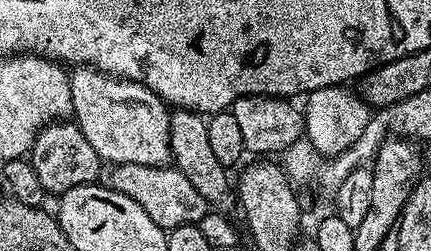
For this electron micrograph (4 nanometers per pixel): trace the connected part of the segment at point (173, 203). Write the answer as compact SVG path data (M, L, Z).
M110 162L102 165L99 182L115 192L123 192L123 196L131 196L131 200L135 200L135 204L139 204L139 208L143 208L143 212L147 212L147 216L167 232L183 224L195 224L211 210L209 203L191 185L191 180L187 180L187 176L172 164L148 166Z

